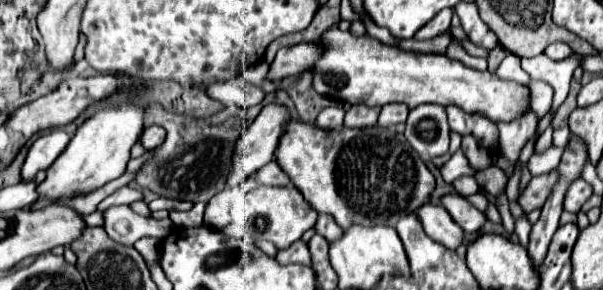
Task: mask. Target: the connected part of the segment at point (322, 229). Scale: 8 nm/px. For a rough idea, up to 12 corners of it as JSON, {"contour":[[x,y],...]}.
{"contour":[[318,213],[314,225],[322,237],[338,239],[342,229],[328,213]]}

